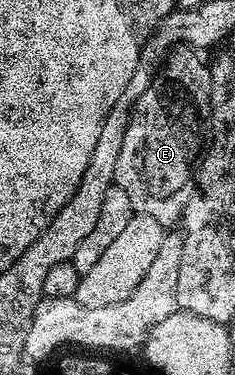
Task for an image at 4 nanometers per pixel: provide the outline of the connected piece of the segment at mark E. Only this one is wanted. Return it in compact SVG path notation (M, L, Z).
M181 47L172 50L164 58L150 87L142 91L142 95L132 106L126 139L122 139L122 151L118 151L118 167L114 167L114 184L126 191L133 214L141 213L150 219L158 219L158 223L165 227L175 226L172 224L175 221L177 224L183 218L186 203L192 198L192 190L196 188L198 158L210 133L212 70L209 62L204 62L200 57L203 56L197 50Z

